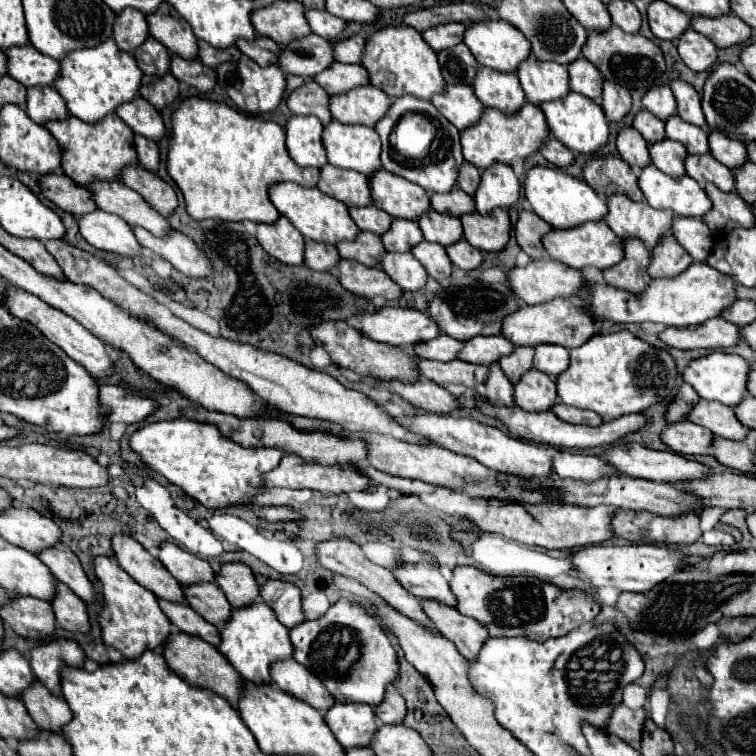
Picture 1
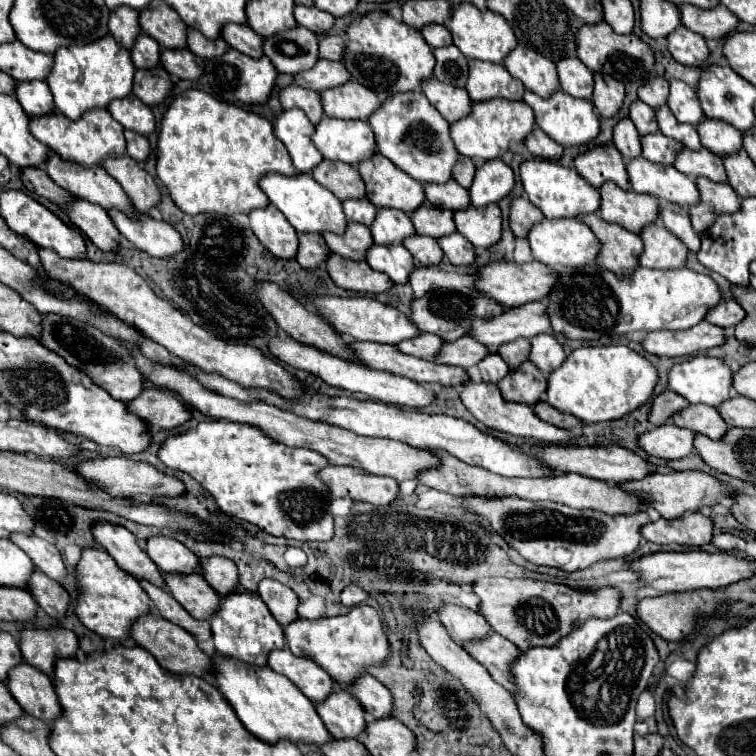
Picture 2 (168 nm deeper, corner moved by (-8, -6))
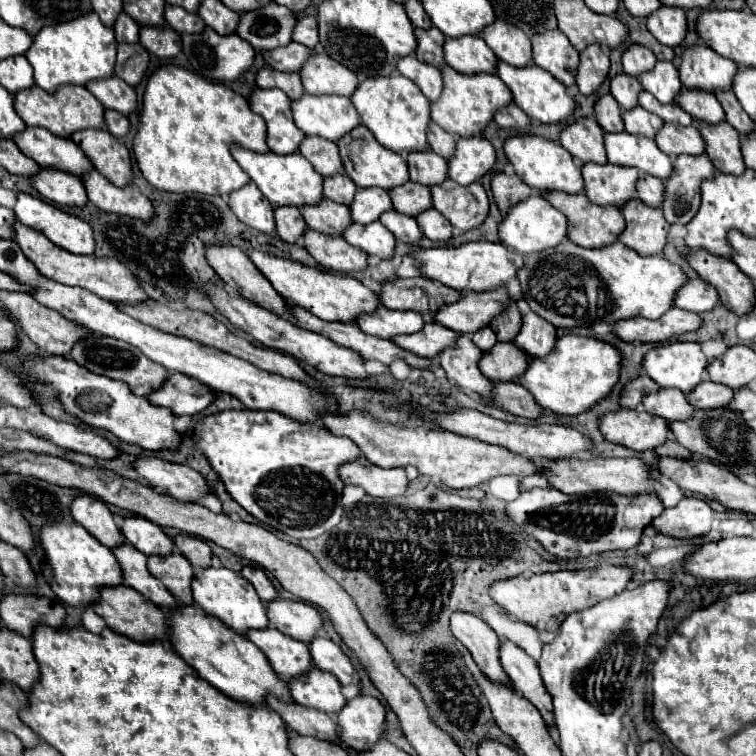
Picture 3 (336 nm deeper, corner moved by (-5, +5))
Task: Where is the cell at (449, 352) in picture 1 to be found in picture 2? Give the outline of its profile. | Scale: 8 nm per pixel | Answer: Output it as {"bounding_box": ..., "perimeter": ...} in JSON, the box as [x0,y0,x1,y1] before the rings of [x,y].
{"bounding_box":[397,334,445,360],"perimeter":[[[421,334],[413,340],[403,340],[401,344],[397,344],[397,348],[405,354],[411,354],[415,358],[423,358],[423,360],[435,360],[437,352],[441,352],[441,346],[445,344],[445,340],[441,340],[441,336],[433,336],[433,334]]]}

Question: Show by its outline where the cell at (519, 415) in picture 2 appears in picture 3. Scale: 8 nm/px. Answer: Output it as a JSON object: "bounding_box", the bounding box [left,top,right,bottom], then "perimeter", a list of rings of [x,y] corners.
{"bounding_box":[438,335,492,401],"perimeter":[[[458,335],[456,345],[444,349],[438,359],[448,379],[454,379],[458,387],[480,401],[488,401],[488,395],[492,393],[492,381],[486,379],[478,369],[480,355],[482,351],[472,343],[470,335]]]}

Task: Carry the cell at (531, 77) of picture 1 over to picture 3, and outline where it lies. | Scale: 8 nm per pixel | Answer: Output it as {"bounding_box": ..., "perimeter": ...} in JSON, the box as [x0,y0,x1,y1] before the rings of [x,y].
{"bounding_box":[482,19,532,67],"perimeter":[[[496,19],[494,25],[486,27],[482,31],[482,39],[486,45],[496,53],[498,59],[514,65],[514,67],[524,67],[532,61],[532,47],[530,39],[522,29]]]}

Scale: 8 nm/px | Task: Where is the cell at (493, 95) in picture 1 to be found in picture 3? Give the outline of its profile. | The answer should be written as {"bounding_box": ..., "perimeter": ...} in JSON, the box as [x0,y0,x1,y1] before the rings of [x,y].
{"bounding_box":[444,37,496,75],"perimeter":[[[456,37],[444,41],[444,59],[448,65],[460,73],[474,75],[474,73],[494,73],[496,69],[496,55],[484,39],[478,37]]]}

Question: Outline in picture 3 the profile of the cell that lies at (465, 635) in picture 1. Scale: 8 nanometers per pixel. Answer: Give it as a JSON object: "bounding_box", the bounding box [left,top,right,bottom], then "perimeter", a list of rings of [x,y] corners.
{"bounding_box":[500,639,554,733],"perimeter":[[[504,639],[500,643],[500,661],[502,669],[508,673],[514,689],[526,697],[546,721],[550,733],[554,731],[554,711],[552,711],[552,697],[542,685],[542,677],[538,673],[538,663],[526,655],[516,643]]]}

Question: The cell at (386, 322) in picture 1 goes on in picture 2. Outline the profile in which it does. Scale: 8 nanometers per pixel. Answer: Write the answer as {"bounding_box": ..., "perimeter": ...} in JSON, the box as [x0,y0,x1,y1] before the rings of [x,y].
{"bounding_box":[313,296,423,344],"perimeter":[[[325,296],[321,300],[315,298],[313,304],[323,318],[327,318],[333,328],[345,336],[351,336],[353,340],[361,342],[381,342],[381,344],[399,344],[401,340],[409,340],[413,336],[423,334],[405,312],[385,306],[373,298],[367,296],[353,296],[353,298],[335,298],[335,296]]]}

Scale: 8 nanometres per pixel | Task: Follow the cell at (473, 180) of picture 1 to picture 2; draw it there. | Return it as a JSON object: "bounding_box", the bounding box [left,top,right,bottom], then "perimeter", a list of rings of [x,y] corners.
{"bounding_box":[453,156,477,188],"perimeter":[[[461,156],[461,160],[459,160],[459,162],[455,164],[455,168],[453,168],[453,178],[455,178],[463,188],[469,188],[469,184],[473,184],[475,170],[477,170],[477,166],[473,164],[473,160]]]}

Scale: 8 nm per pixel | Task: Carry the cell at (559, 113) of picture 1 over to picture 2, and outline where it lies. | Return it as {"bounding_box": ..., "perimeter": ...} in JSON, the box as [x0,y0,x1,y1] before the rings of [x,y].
{"bounding_box":[523,90,601,146],"perimeter":[[[557,90],[549,100],[533,94],[533,92],[525,92],[523,102],[527,102],[533,112],[535,112],[535,120],[537,126],[551,136],[555,142],[559,142],[561,146],[585,146],[589,142],[593,142],[599,132],[601,132],[601,124],[599,124],[599,116],[593,108],[593,102],[589,100],[581,100],[581,98],[573,98],[561,90]]]}

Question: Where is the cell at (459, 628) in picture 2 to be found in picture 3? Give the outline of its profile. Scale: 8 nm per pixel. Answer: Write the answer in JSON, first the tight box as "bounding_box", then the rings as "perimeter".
{"bounding_box":[450,611,512,685],"perimeter":[[[456,611],[450,619],[452,633],[454,637],[470,651],[474,661],[478,663],[478,669],[486,679],[496,679],[502,685],[512,685],[510,677],[500,669],[500,653],[498,645],[500,639],[496,631],[486,625],[480,617],[470,615],[470,613],[460,613]]]}

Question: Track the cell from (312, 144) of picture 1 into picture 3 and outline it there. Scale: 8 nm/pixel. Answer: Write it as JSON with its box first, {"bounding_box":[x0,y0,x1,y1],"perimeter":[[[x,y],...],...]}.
{"bounding_box":[250,89,304,153],"perimeter":[[[254,89],[250,109],[266,121],[266,143],[274,153],[296,153],[304,133],[294,125],[290,113],[290,97],[280,89]]]}

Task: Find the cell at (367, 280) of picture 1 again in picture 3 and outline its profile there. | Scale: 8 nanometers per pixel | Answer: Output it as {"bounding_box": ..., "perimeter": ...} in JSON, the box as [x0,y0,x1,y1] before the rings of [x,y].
{"bounding_box":[304,229,368,273],"perimeter":[[[312,229],[304,233],[304,247],[306,251],[326,269],[336,273],[350,273],[364,269],[368,265],[368,255],[352,247],[350,243],[342,241],[342,237],[330,237]]]}

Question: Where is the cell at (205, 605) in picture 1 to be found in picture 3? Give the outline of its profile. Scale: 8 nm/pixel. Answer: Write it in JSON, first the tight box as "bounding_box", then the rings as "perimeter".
{"bounding_box":[148,553,194,603],"perimeter":[[[170,553],[170,555],[152,555],[148,557],[148,569],[150,573],[154,573],[154,577],[158,577],[166,589],[182,603],[194,603],[192,601],[192,591],[190,591],[190,583],[192,583],[192,565],[190,561],[186,561],[186,557],[182,557],[180,553]]]}

